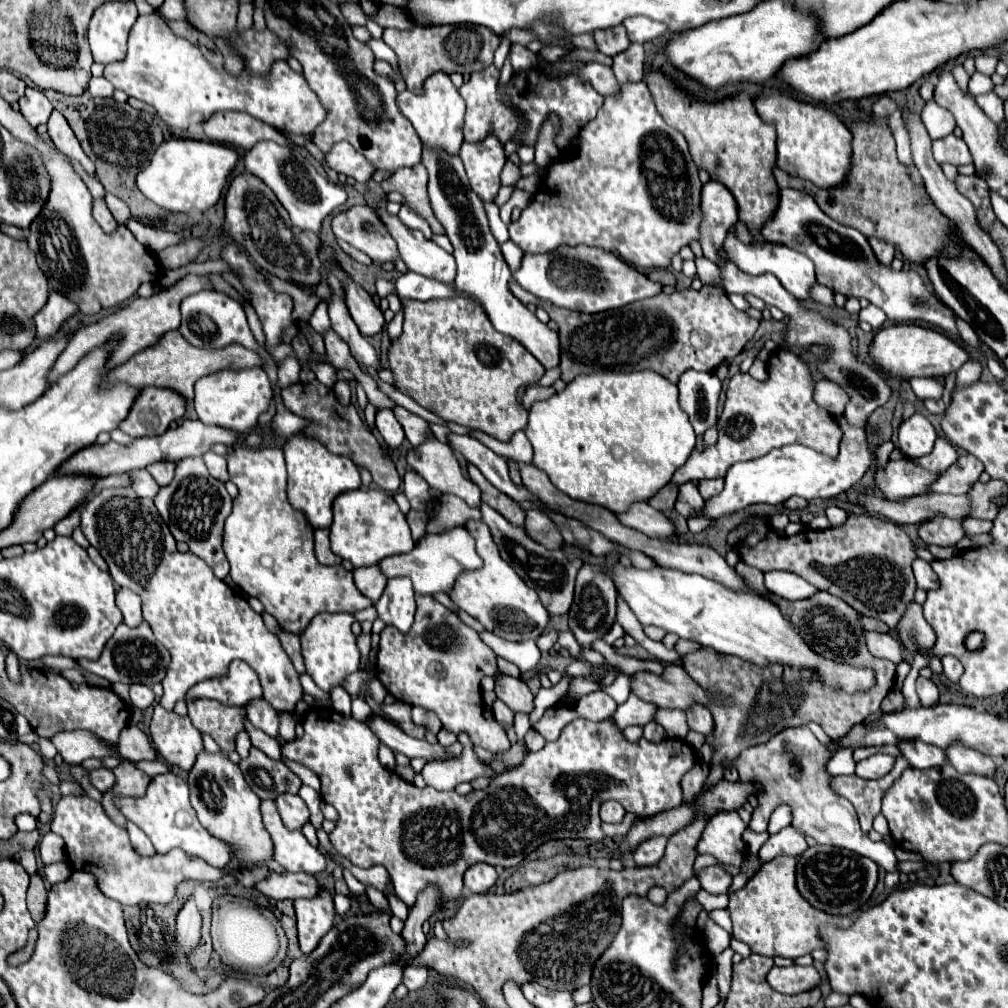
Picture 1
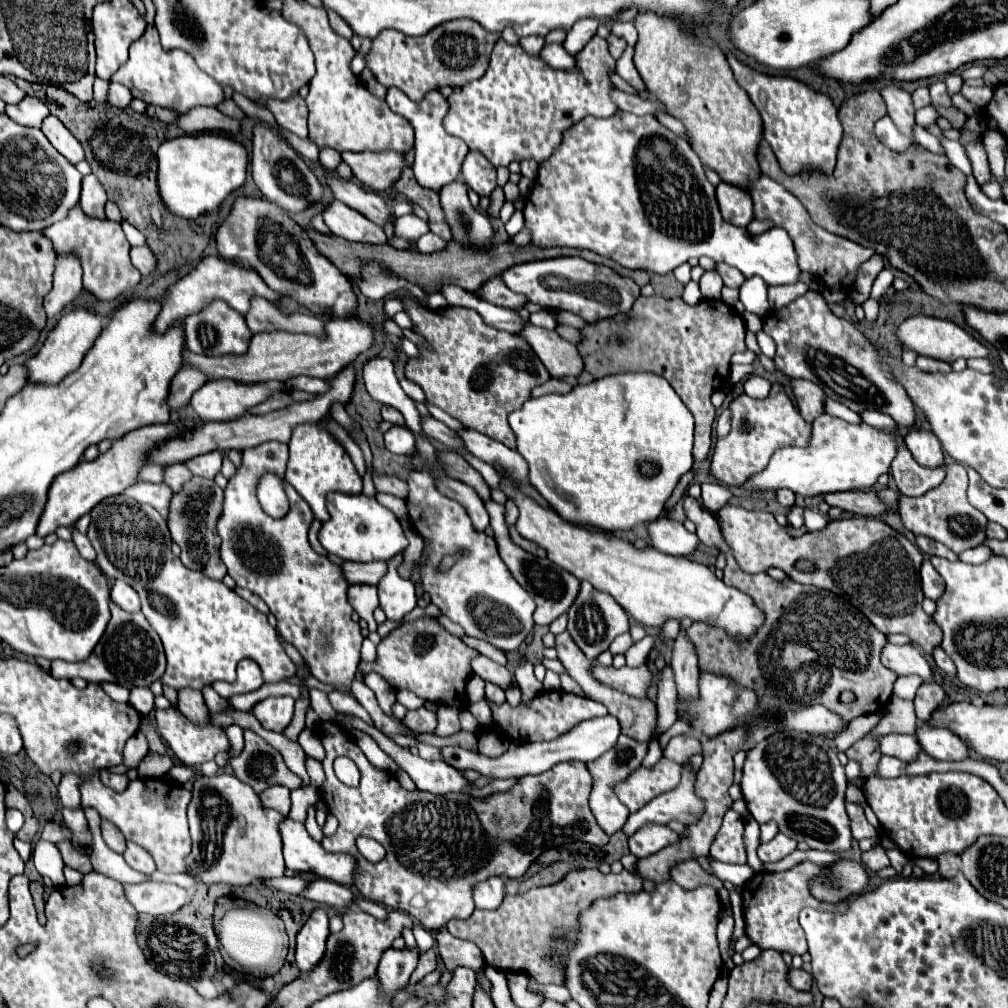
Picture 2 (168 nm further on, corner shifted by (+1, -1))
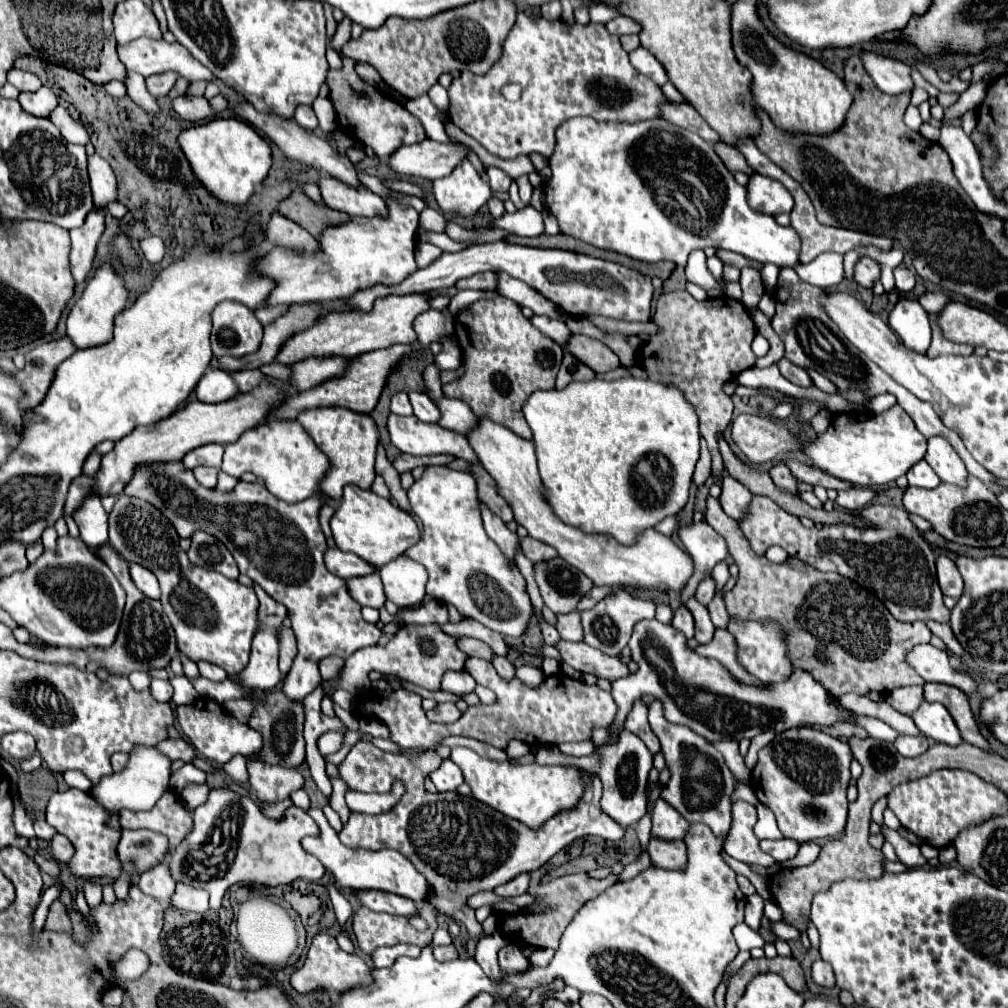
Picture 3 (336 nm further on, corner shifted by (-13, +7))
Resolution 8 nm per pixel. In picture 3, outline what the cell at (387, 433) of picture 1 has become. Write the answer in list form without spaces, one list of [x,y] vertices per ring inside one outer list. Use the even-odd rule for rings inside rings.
[[[414,415],[388,417],[388,433],[394,447],[410,455],[438,455],[448,453],[464,461],[478,463],[476,453],[470,451],[470,445],[462,433],[444,429],[436,423],[422,423]]]

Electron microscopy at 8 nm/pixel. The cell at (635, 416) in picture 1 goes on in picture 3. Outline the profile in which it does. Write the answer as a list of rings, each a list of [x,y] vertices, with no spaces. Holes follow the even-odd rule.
[[[636,377],[570,383],[562,391],[534,391],[524,405],[524,415],[534,433],[544,497],[566,525],[586,533],[612,535],[622,545],[634,545],[642,531],[668,515],[676,515],[686,505],[700,435],[698,417],[678,389]]]

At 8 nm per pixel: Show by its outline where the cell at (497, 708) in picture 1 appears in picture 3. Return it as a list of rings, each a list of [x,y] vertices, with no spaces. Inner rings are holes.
[[[494,655],[494,659],[492,659],[492,665],[496,667],[496,671],[498,671],[498,675],[500,675],[500,677],[504,677],[504,679],[510,679],[510,677],[514,677],[514,667],[512,667],[512,663],[508,661],[508,657]]]

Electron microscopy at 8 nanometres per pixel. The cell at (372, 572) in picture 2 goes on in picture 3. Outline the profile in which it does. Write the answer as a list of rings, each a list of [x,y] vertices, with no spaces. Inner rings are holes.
[[[336,547],[326,549],[324,553],[324,561],[330,573],[334,573],[336,577],[342,579],[350,579],[350,577],[360,577],[360,575],[368,575],[376,569],[370,569],[370,565],[362,563],[360,557],[354,557],[354,553],[342,553]]]

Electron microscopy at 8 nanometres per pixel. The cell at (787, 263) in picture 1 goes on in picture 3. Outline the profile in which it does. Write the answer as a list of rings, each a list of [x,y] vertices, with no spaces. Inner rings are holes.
[[[576,117],[576,119],[564,121],[556,129],[556,149],[554,149],[554,155],[548,159],[548,165],[552,169],[552,175],[547,180],[544,189],[545,205],[548,211],[558,219],[560,231],[564,235],[578,237],[584,243],[590,243],[590,245],[600,247],[600,249],[610,249],[610,251],[616,251],[616,253],[624,253],[624,255],[634,257],[638,261],[646,261],[646,263],[674,261],[680,267],[686,265],[690,251],[706,249],[706,247],[734,251],[734,253],[740,253],[740,255],[744,255],[748,259],[754,259],[754,261],[760,261],[760,263],[774,263],[778,267],[794,267],[794,265],[798,265],[798,253],[800,253],[800,237],[798,237],[798,233],[794,233],[792,227],[780,227],[774,221],[772,215],[764,215],[764,213],[758,213],[758,211],[750,209],[748,199],[746,199],[746,187],[736,183],[734,175],[726,169],[726,165],[716,155],[712,145],[706,145],[706,141],[702,141],[702,137],[698,137],[696,133],[690,133],[686,129],[678,129],[676,125],[670,125],[664,119],[640,121],[640,123],[618,123],[618,121],[598,123],[598,121],[588,119],[588,117]]]

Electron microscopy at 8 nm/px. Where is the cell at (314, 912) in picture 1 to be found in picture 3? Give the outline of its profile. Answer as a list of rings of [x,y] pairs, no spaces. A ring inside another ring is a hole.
[[[318,933],[312,939],[312,945],[308,949],[308,957],[304,961],[304,967],[300,971],[292,973],[290,983],[298,993],[312,993],[312,991],[328,991],[328,989],[332,989],[338,995],[342,995],[346,991],[358,987],[358,985],[370,985],[372,983],[372,967],[368,967],[366,961],[360,955],[344,953],[338,947],[336,939],[330,937],[328,933]]]

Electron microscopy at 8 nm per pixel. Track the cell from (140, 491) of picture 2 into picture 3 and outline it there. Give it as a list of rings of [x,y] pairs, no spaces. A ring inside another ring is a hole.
[[[154,461],[154,463],[136,465],[134,475],[124,485],[122,493],[128,497],[144,499],[144,501],[152,503],[156,509],[160,509],[162,515],[166,515],[166,519],[174,525],[174,529],[180,537],[192,537],[194,531],[206,531],[206,533],[218,537],[218,541],[222,541],[230,549],[234,561],[238,563],[240,573],[248,575],[252,581],[256,581],[272,599],[286,605],[288,617],[292,621],[292,629],[294,629],[294,635],[298,641],[298,655],[282,685],[282,691],[286,693],[286,697],[302,701],[308,693],[312,693],[320,685],[318,663],[322,659],[326,659],[330,655],[346,659],[354,651],[378,643],[382,631],[376,625],[366,623],[362,619],[360,605],[354,599],[350,599],[350,593],[346,593],[344,579],[334,577],[324,565],[324,551],[328,545],[326,545],[326,537],[320,531],[320,523],[318,523],[318,511],[322,507],[322,501],[318,497],[310,497],[300,503],[284,503],[284,501],[276,499],[270,491],[266,491],[262,485],[258,485],[258,483],[252,485],[252,483],[244,483],[244,481],[240,481],[228,493],[222,493],[216,489],[206,489],[196,481],[194,473],[190,469],[186,469],[182,461],[166,461],[166,463]]]

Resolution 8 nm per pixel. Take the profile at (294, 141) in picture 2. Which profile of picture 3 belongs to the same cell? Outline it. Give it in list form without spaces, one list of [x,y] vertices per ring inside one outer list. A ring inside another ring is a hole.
[[[318,97],[312,105],[316,109],[316,117],[320,121],[320,131],[322,133],[332,133],[336,129],[336,111],[334,111],[334,105],[328,97]]]

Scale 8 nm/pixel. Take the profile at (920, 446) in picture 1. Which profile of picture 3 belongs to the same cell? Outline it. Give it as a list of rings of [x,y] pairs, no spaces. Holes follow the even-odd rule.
[[[932,437],[928,441],[928,453],[926,463],[934,469],[934,473],[940,477],[942,483],[952,483],[958,487],[966,487],[968,473],[962,465],[962,459],[954,453],[952,445],[942,437]]]

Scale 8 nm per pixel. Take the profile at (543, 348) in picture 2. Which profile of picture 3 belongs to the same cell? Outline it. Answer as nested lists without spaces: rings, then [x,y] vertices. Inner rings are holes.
[[[572,335],[566,343],[566,349],[574,353],[574,357],[578,357],[582,363],[590,365],[590,369],[594,369],[596,373],[606,373],[620,367],[618,355],[610,347],[586,335]]]

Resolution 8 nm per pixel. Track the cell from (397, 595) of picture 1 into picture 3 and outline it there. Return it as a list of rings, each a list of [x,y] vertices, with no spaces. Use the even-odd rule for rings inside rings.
[[[404,555],[394,559],[390,565],[384,565],[378,573],[382,577],[388,601],[396,603],[400,609],[422,603],[426,595],[424,587],[428,581],[428,573],[420,563]]]

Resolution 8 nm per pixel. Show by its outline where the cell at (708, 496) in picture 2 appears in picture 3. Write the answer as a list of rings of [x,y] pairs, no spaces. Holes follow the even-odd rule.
[[[726,475],[722,481],[722,495],[720,495],[720,505],[724,513],[736,521],[742,521],[746,517],[750,501],[752,501],[752,493],[734,477]]]

